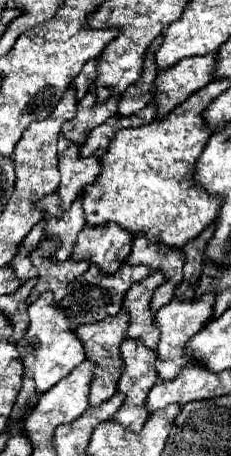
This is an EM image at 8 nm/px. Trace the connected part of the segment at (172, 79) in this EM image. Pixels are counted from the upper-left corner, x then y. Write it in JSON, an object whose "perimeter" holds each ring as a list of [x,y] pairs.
{"perimeter":[[[215,53],[203,57],[187,57],[159,71],[155,81],[159,85],[157,117],[167,115],[171,109],[175,109],[175,105],[183,103],[191,93],[215,81],[211,73],[215,73]]]}

